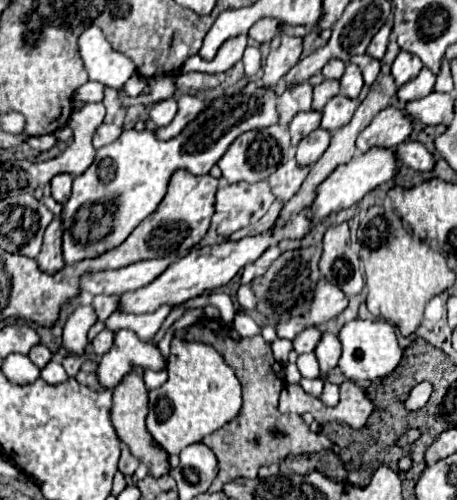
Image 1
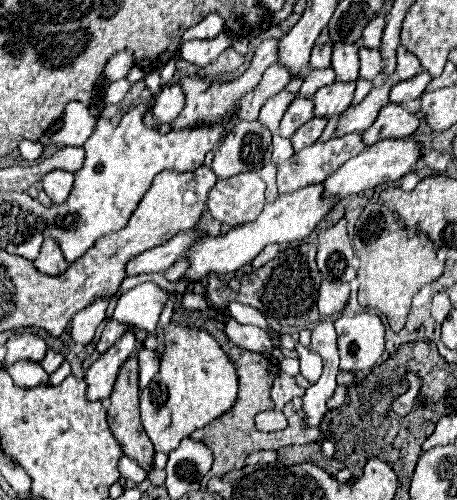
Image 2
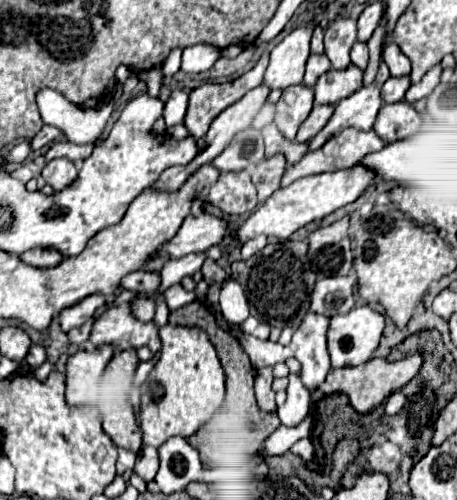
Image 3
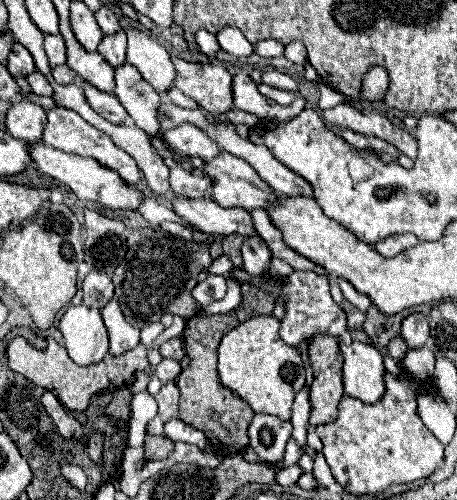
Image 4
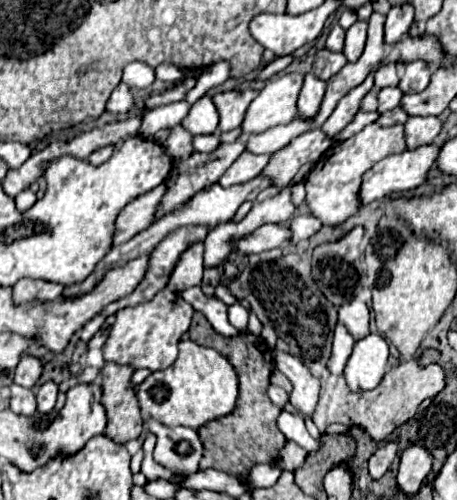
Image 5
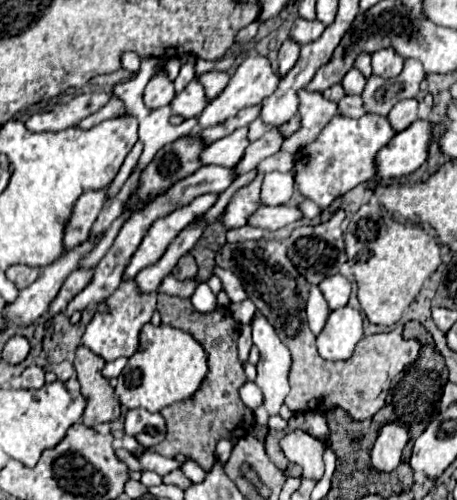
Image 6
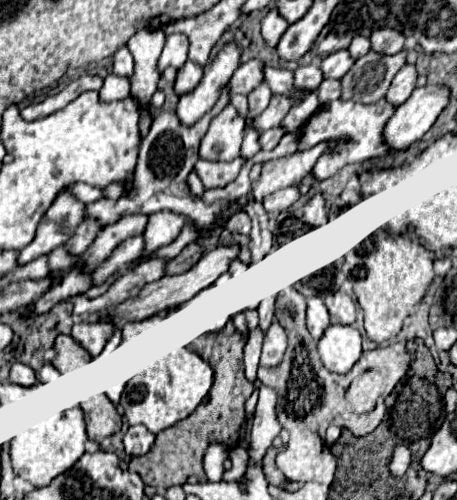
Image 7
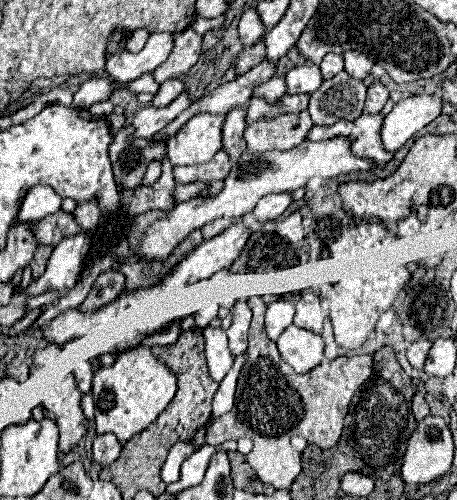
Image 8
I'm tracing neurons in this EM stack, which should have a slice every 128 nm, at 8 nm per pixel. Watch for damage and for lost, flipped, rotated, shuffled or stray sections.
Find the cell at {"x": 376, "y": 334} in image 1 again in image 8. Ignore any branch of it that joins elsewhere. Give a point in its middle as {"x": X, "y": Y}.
{"x": 304, "y": 350}

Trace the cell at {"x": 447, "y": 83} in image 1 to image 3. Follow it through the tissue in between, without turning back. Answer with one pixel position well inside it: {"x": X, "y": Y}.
{"x": 417, "y": 92}

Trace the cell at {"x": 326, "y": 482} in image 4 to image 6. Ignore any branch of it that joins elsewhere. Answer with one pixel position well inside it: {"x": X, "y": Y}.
{"x": 134, "y": 489}

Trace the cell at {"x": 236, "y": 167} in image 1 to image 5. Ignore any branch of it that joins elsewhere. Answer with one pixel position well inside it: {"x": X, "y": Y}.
{"x": 246, "y": 168}

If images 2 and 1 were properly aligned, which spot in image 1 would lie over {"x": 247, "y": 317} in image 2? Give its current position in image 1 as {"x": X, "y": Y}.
{"x": 240, "y": 319}

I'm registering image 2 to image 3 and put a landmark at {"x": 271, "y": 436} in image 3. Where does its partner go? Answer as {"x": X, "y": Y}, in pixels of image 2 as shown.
{"x": 279, "y": 427}

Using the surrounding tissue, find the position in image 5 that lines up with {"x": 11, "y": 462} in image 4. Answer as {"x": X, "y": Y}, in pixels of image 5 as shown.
{"x": 449, "y": 483}

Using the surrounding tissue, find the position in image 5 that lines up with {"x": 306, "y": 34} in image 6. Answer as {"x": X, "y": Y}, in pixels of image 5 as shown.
{"x": 329, "y": 56}

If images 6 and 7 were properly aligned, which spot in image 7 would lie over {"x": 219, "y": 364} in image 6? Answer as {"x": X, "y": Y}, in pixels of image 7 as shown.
{"x": 230, "y": 384}

